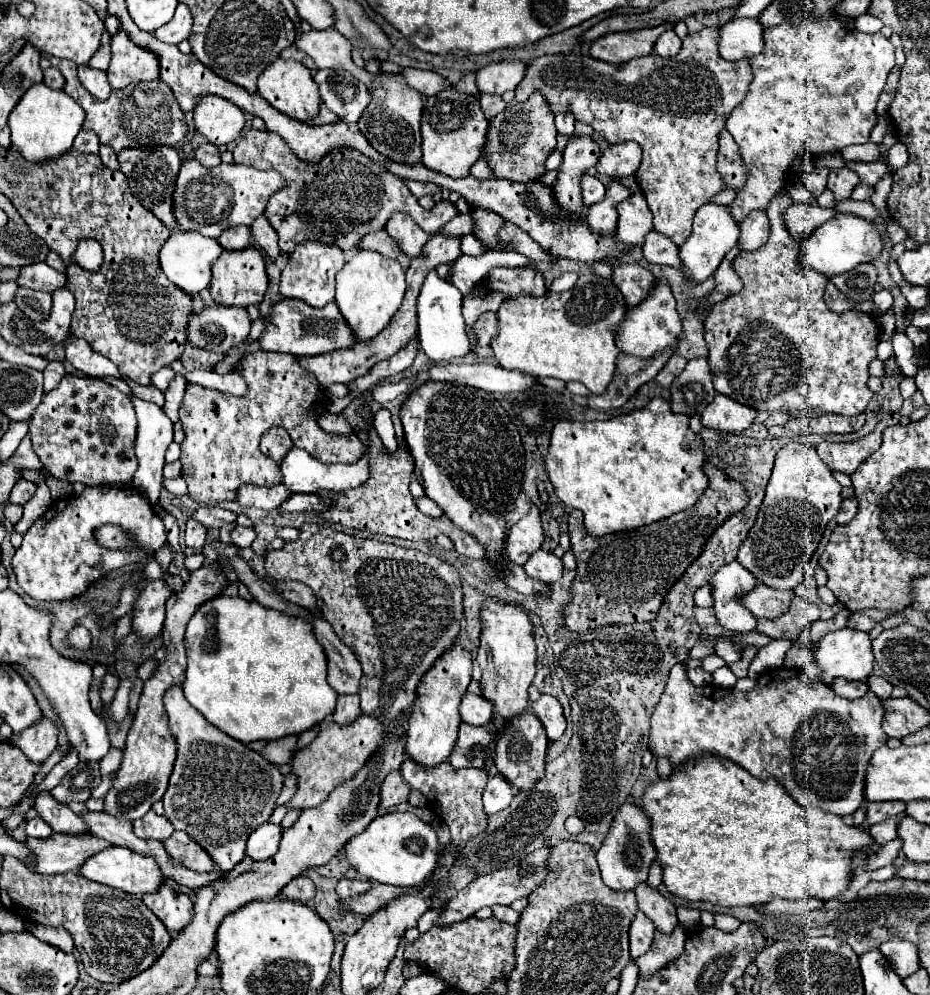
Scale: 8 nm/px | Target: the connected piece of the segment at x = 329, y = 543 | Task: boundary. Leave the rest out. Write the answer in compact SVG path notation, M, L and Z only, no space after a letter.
M305 523L299 531L301 535L297 541L285 543L283 549L271 551L265 557L265 571L277 581L293 579L313 589L323 617L333 625L337 637L353 649L363 667L359 689L361 711L383 717L383 721L393 721L399 713L411 707L421 677L447 649L451 649L451 645L455 645L455 639L461 633L465 611L461 575L453 565L415 549L369 537L353 537L317 523Z

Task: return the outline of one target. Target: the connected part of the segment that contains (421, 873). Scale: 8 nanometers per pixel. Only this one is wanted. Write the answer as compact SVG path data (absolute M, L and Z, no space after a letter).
M385 813L385 815L377 815L369 827L361 833L355 835L347 845L347 859L349 863L369 881L377 881L377 883L389 883L389 885L399 885L399 887L407 887L407 885L423 885L429 881L431 873L437 869L439 859L441 859L441 849L439 849L439 839L433 831L431 825L423 823L417 815L413 813Z

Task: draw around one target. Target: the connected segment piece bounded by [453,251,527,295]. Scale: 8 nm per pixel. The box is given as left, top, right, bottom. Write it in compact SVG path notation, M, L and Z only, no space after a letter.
M487 251L481 257L467 257L461 255L453 265L453 285L463 295L469 295L473 285L487 277L487 273L495 267L521 267L527 263L525 255L513 251Z

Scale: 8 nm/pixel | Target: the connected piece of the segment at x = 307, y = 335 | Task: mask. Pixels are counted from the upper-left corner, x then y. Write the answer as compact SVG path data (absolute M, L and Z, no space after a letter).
M281 299L269 317L269 325L265 329L265 335L259 337L261 347L265 351L279 351L279 353L291 353L295 357L313 357L321 353L329 353L335 349L349 349L357 343L353 329L341 315L339 307L335 301L327 303L325 307L317 309L311 307L303 301L291 301L291 299Z

